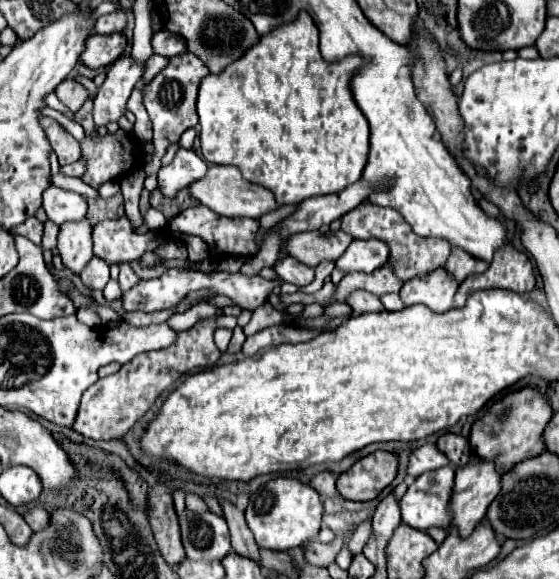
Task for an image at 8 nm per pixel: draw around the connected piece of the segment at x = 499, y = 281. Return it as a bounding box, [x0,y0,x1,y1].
[454,246,536,308]

